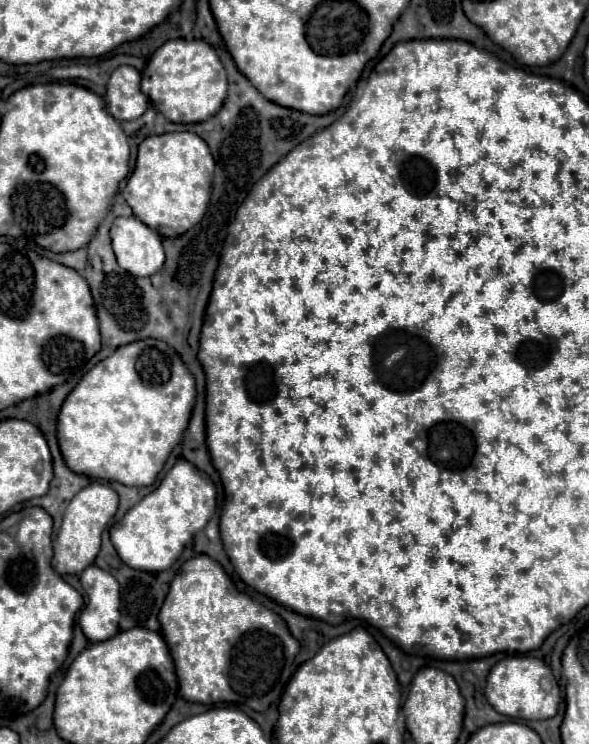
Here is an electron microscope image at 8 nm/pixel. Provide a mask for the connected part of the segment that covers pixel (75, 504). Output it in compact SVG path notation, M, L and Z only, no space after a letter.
M102 482L88 484L70 500L64 512L62 528L54 542L52 566L58 574L80 574L84 568L94 564L94 558L100 552L100 536L108 526L108 522L114 518L116 510L118 510L118 494Z

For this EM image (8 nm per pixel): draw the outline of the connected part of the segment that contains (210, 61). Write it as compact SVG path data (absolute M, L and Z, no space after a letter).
M168 40L150 58L142 72L142 92L170 122L204 122L220 110L226 98L226 70L214 48L204 40Z

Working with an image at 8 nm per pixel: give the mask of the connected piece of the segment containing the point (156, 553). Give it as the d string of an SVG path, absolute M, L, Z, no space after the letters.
M180 458L164 476L160 486L144 496L110 530L110 540L130 568L146 572L168 570L182 554L186 542L206 526L216 508L216 488L210 478L188 460Z

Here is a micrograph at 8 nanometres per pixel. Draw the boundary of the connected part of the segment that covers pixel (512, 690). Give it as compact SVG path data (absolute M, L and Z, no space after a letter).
M512 656L492 666L486 684L486 698L492 708L504 716L520 720L546 720L558 712L560 688L544 660L534 656Z

